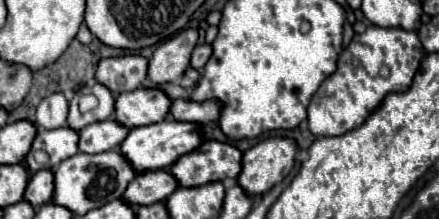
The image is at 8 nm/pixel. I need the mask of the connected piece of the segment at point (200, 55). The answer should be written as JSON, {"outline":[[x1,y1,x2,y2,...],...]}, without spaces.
{"outline":[[198,44,192,52,192,64,190,66,196,70,202,70,210,56,212,56,212,46,210,44]]}

